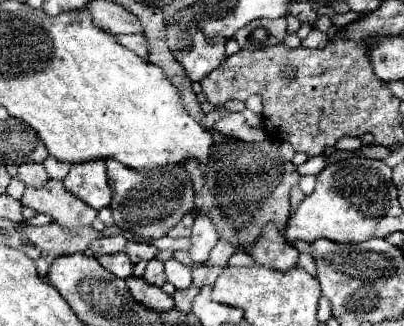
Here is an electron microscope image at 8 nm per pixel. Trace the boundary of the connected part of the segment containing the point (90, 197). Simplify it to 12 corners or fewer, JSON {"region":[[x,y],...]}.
{"region":[[105,162],[71,166],[63,184],[95,210],[111,202]]}

